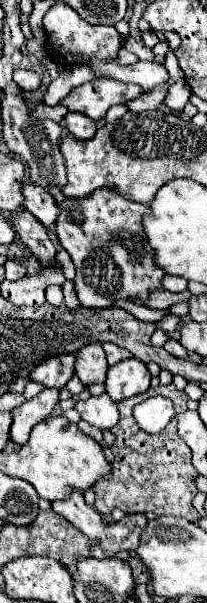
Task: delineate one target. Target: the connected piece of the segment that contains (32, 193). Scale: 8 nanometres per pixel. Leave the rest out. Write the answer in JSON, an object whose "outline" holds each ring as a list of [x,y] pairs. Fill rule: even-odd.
{"outline":[[[24,182],[22,194],[24,194],[24,208],[30,210],[44,226],[50,228],[60,214],[54,198],[34,182]]]}

